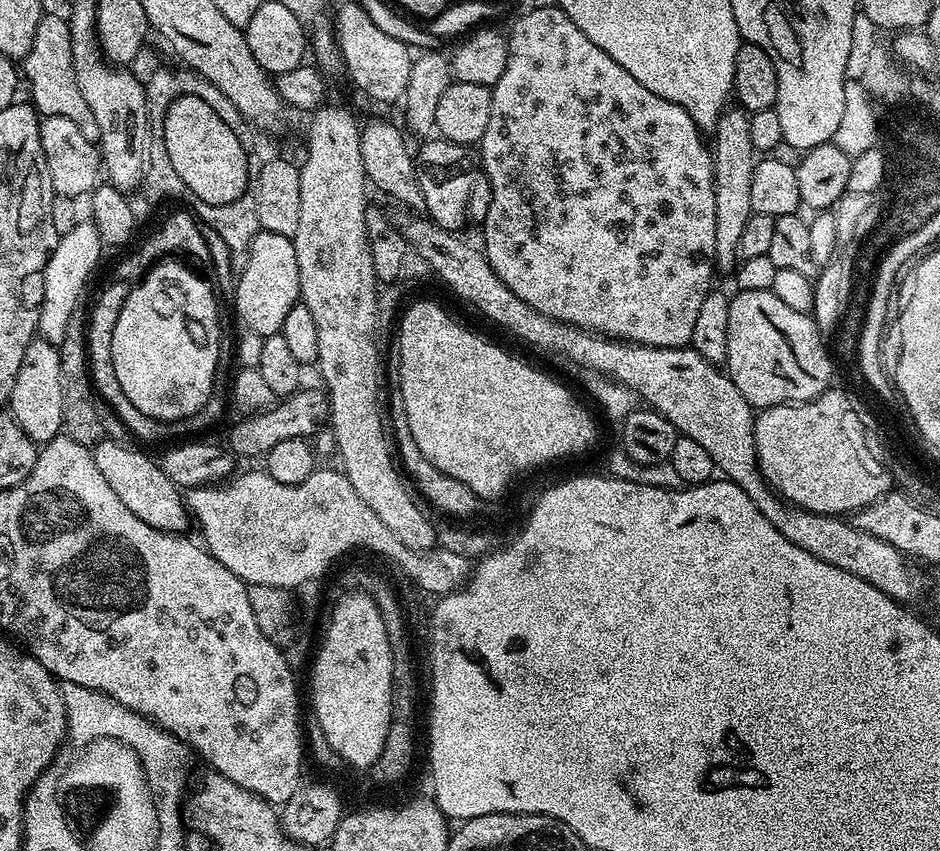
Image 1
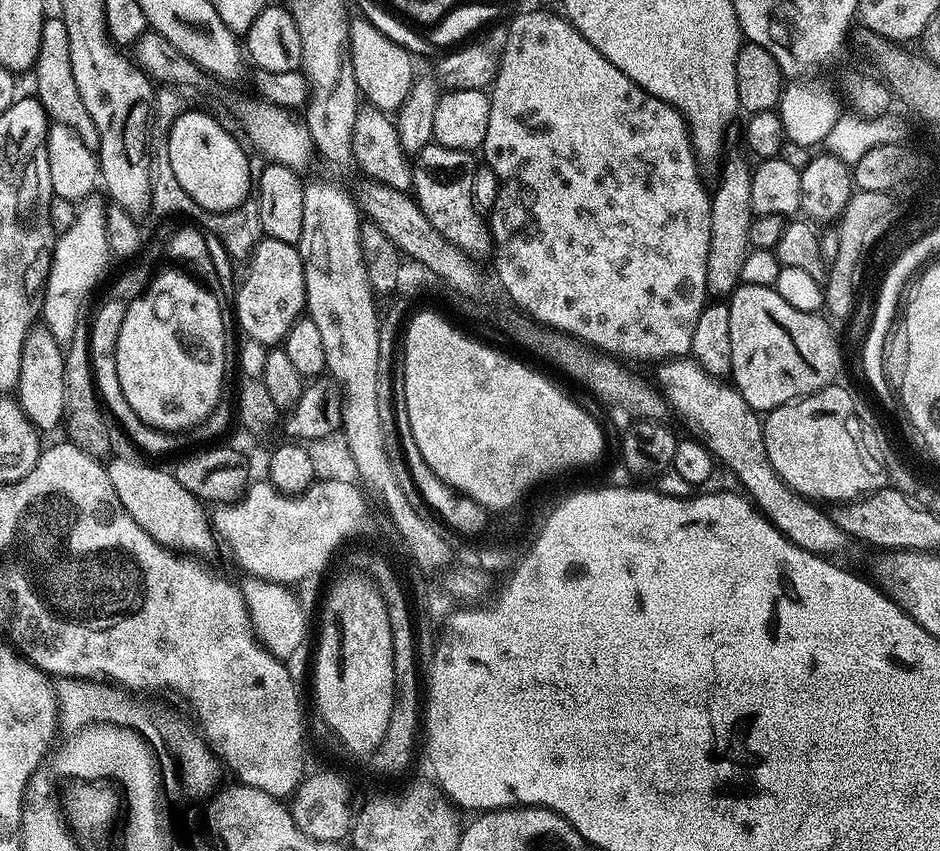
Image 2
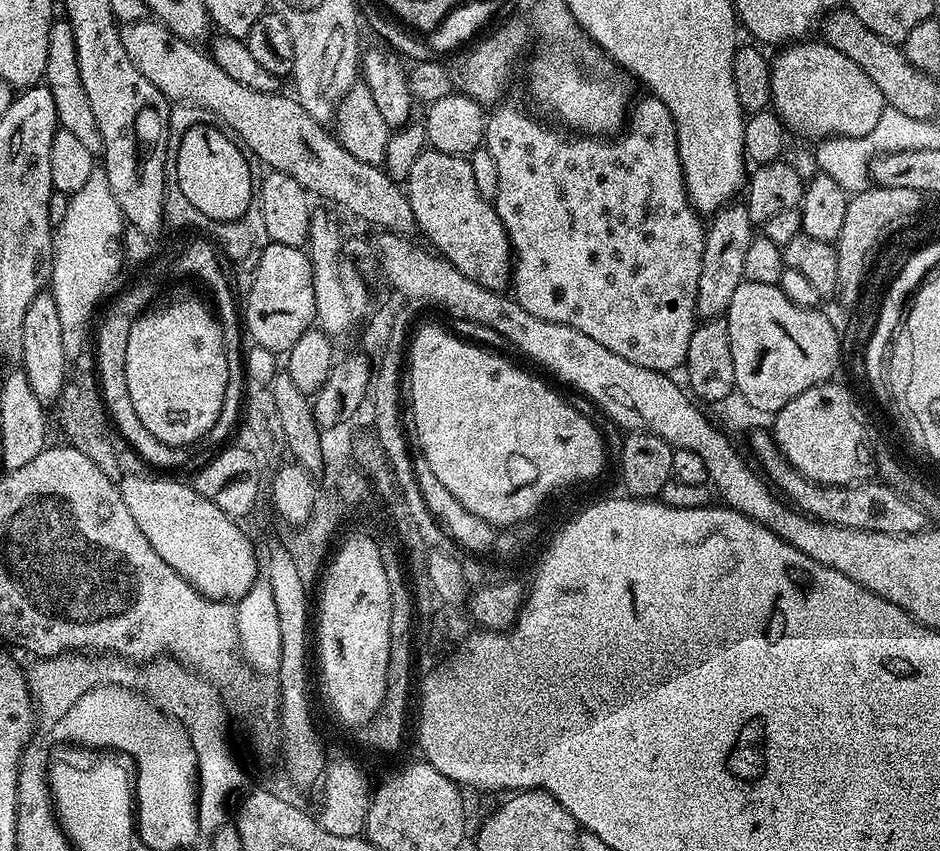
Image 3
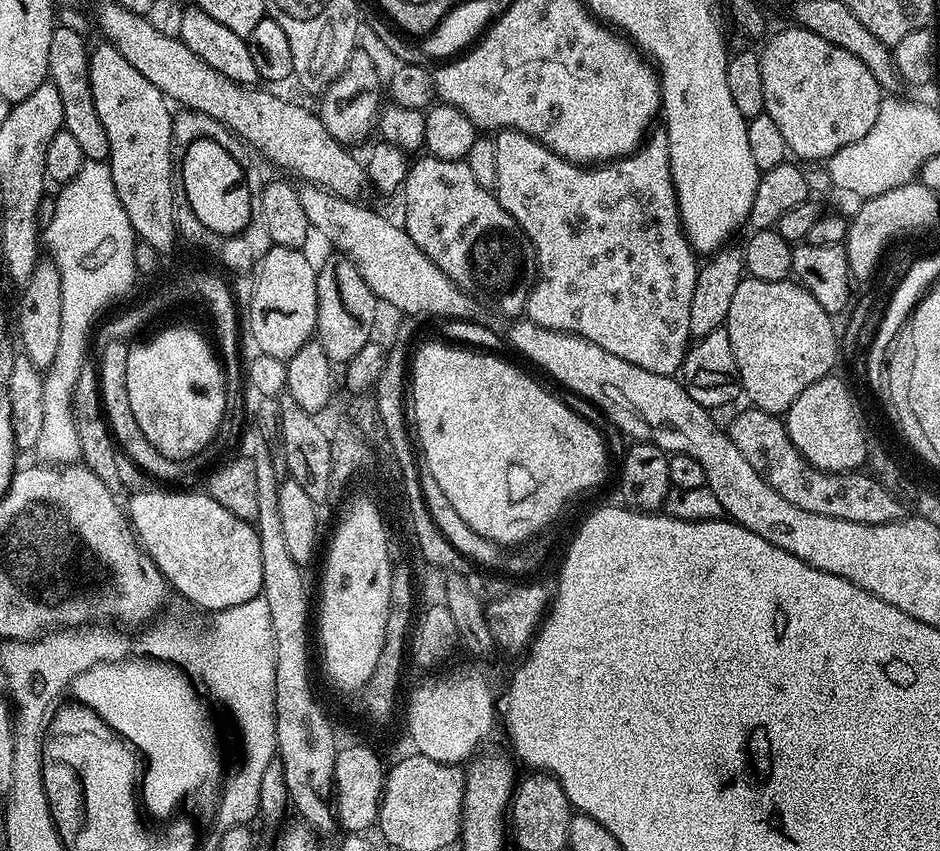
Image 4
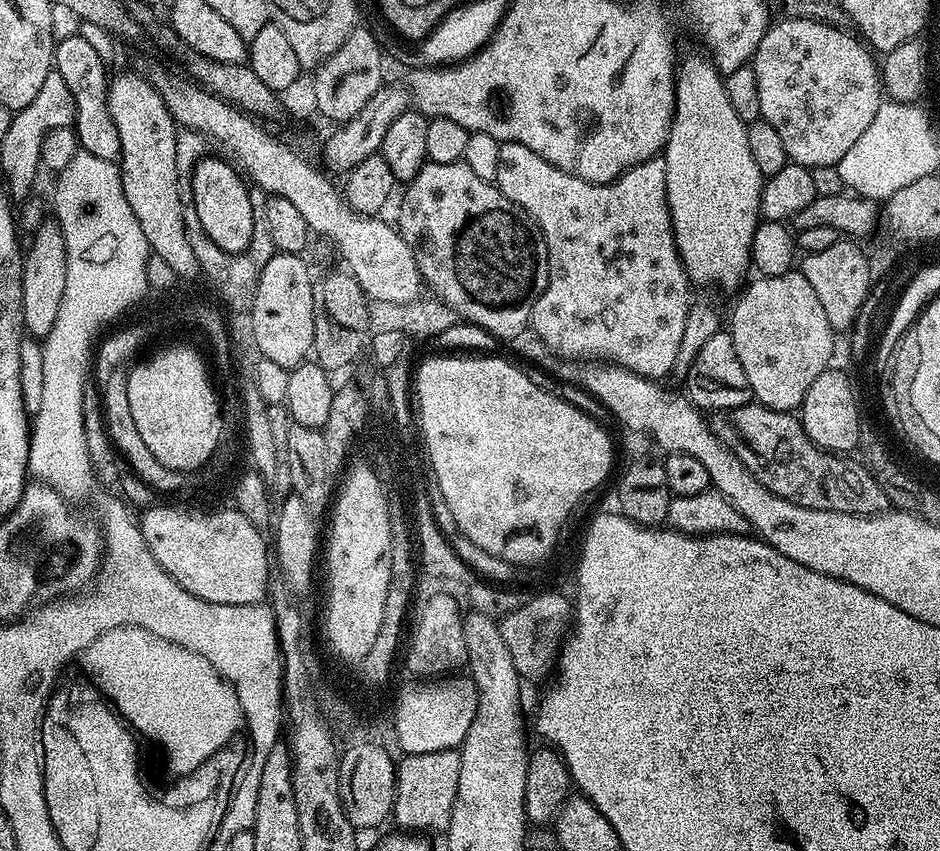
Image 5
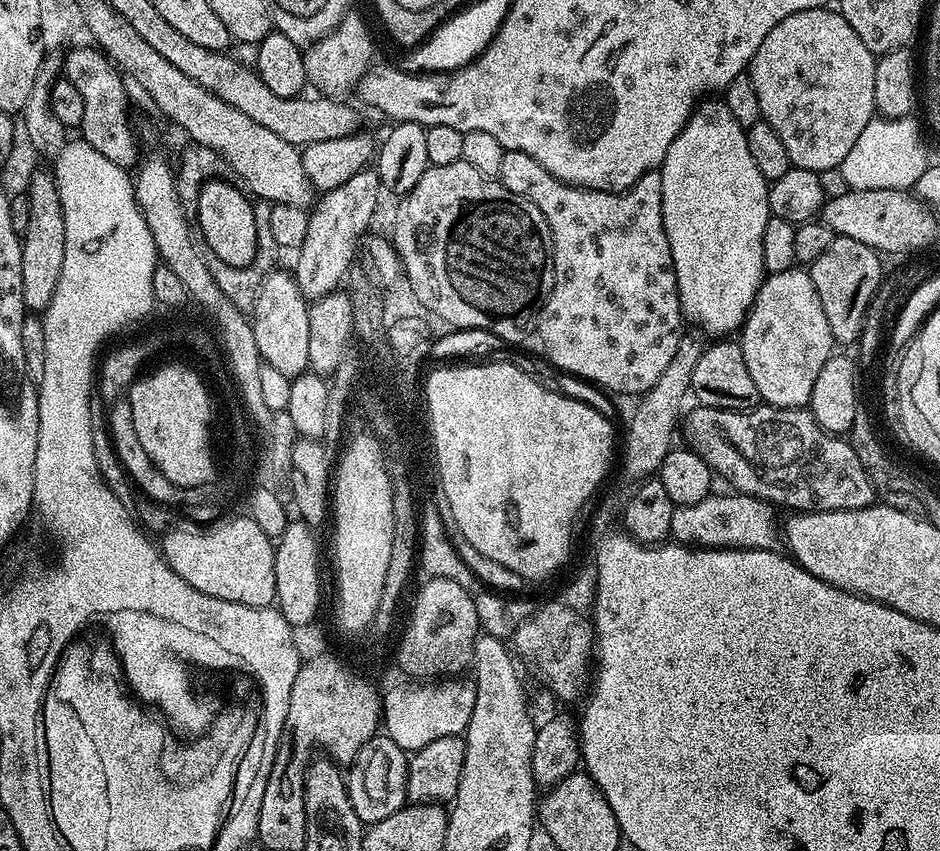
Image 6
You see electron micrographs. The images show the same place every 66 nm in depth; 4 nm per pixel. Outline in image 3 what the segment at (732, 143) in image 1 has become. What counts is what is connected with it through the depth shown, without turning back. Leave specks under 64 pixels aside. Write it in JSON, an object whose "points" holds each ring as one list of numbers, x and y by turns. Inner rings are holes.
{"points":[[733,202,711,213,704,233,702,271,698,274,696,314,700,320,712,320,727,313,738,286,745,281,742,269,746,267,746,250,753,235,754,225,748,217,747,203]]}

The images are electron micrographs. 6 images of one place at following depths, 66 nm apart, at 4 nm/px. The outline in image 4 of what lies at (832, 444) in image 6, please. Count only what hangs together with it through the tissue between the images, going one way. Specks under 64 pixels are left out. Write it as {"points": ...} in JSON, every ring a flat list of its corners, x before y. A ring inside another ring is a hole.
{"points":[[748,406,729,424,726,424,728,437,742,450,746,462,762,474,786,502,794,502,798,510,810,510,810,514,826,514,826,518,842,518,846,522,862,522,863,524,889,524,901,519,906,509,898,498,892,497,879,482,863,471,855,472,823,472,816,468,790,442,790,434,786,430,783,419,771,412,763,412,761,408]]}

